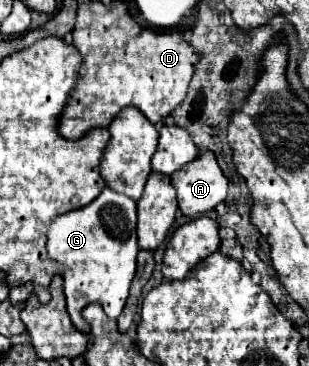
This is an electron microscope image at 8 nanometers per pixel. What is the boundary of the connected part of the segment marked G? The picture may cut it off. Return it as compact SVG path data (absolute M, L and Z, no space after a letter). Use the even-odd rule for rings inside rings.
M106 187L90 205L58 215L50 223L46 233L46 253L48 259L56 263L56 274L62 273L64 277L68 313L82 333L90 331L90 325L82 317L82 309L88 303L102 303L104 313L112 319L116 319L124 309L136 273L136 221L136 201Z

